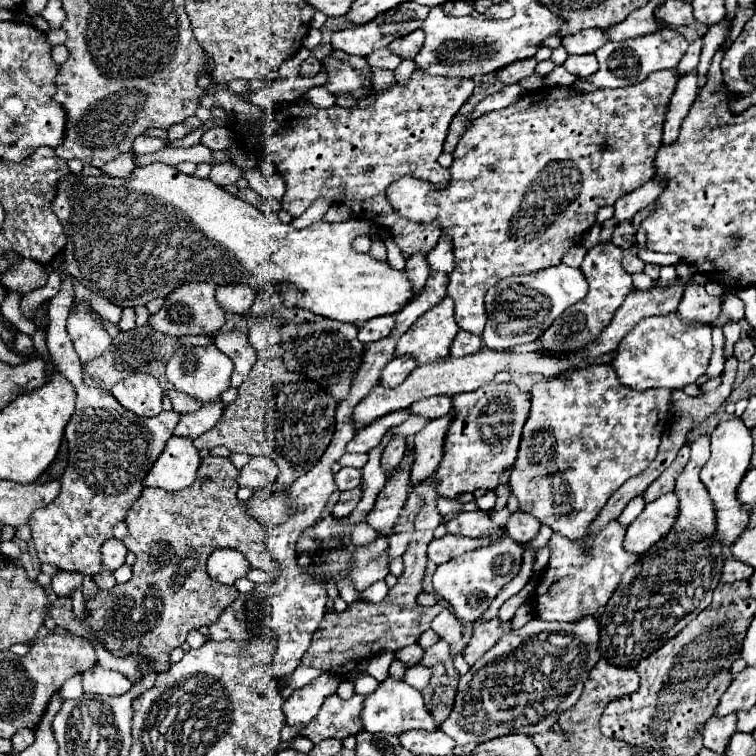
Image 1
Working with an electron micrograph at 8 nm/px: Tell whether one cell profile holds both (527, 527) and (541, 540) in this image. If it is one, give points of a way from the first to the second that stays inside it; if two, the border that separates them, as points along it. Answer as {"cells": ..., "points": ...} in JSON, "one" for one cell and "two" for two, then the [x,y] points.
{"cells":"two","points":[[523,545],[526,544],[526,542],[530,542],[532,538],[535,538],[538,535],[541,525]]}

